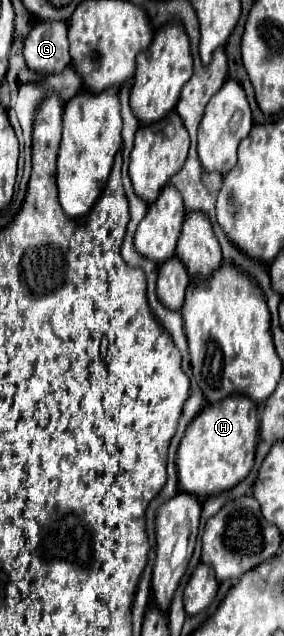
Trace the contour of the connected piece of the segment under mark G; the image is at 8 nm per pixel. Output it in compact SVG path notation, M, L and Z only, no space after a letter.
M39 22L33 26L23 46L25 62L31 70L41 74L59 74L71 64L67 24L65 22Z

